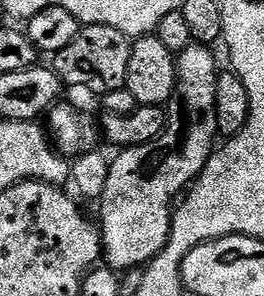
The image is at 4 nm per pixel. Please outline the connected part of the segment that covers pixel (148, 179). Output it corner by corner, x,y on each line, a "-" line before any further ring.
192,45
188,49
177,52
178,80
174,86
173,102
168,107
166,128
162,130
161,137
139,147
119,150
115,154
118,156
113,156
108,181
104,185
104,193
100,200
100,206
102,206
100,230
105,266
119,273
125,273
134,268
145,268
151,259
155,259
162,252
170,236
172,208
176,200
193,184
195,179
201,176
202,170
210,162
210,156
215,154
214,139
219,138
216,125
216,85
220,68
210,51
213,50
209,46

